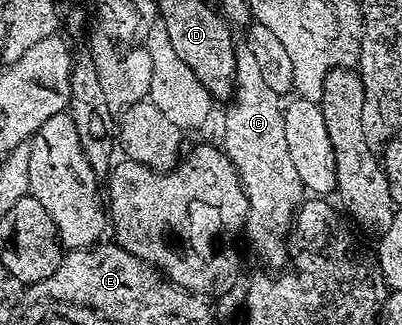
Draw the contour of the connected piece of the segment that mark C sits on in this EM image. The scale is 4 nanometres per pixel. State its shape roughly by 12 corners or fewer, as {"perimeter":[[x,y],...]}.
{"perimeter":[[237,49],[223,150],[245,187],[244,235],[270,269],[307,196],[282,97]]}

